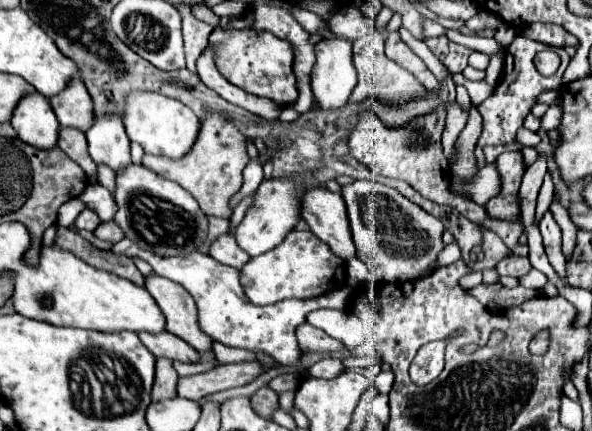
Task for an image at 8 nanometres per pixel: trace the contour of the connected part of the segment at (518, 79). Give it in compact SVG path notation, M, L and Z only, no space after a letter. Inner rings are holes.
M519 35L509 47L507 47L507 53L505 53L505 65L503 65L503 77L499 79L495 91L491 97L487 97L481 105L479 105L479 113L483 115L483 133L477 141L479 147L485 147L485 145L511 145L511 143L517 143L517 129L523 127L523 121L525 117L531 113L537 97L543 93L543 91L551 91L555 89L557 85L561 85L561 77L563 77L563 71L565 67L569 65L569 55L563 51L563 49L551 49L555 51L559 57L561 57L561 65L559 69L551 75L551 77L543 77L537 69L535 69L535 55L539 51L545 51L549 49L547 45L541 45L537 41L531 41L523 35Z

